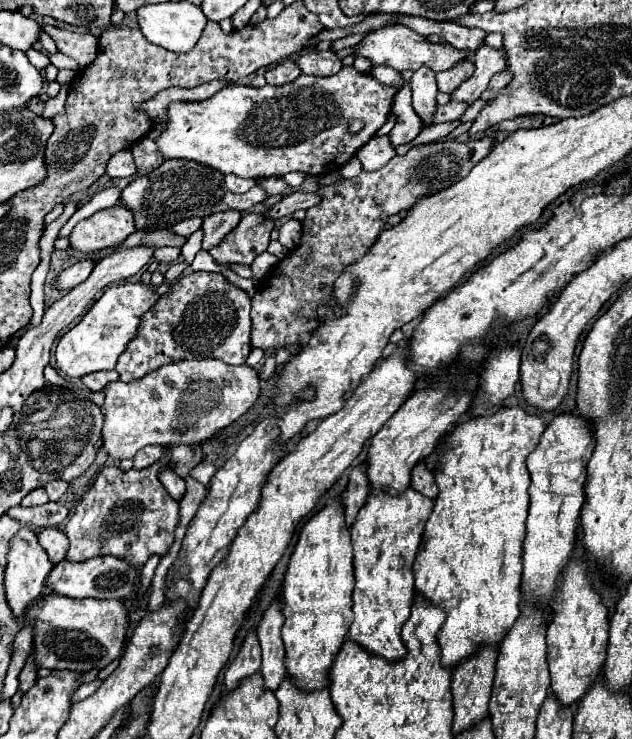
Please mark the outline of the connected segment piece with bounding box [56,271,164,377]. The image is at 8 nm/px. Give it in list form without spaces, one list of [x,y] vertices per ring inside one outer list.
[[[155,271],[150,285],[144,283],[118,283],[108,287],[102,297],[92,305],[92,309],[82,317],[82,321],[72,327],[56,347],[58,369],[68,377],[84,377],[94,371],[108,371],[116,367],[118,357],[126,351],[128,343],[136,337],[140,319],[146,311],[154,307],[160,299],[154,287],[164,283],[164,276]]]

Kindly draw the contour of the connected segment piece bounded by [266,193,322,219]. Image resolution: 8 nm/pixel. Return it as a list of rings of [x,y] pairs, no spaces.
[[[292,193],[282,197],[282,201],[278,205],[274,205],[266,217],[284,217],[284,215],[292,215],[298,209],[310,209],[314,205],[318,205],[322,201],[320,193]]]

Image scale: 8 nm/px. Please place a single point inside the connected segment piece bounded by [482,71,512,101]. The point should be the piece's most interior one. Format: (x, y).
(498, 82)

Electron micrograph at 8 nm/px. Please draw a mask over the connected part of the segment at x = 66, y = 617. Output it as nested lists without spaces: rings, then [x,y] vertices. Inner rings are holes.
[[[56,593],[34,603],[34,607],[26,611],[24,619],[36,619],[34,645],[38,665],[78,673],[104,669],[114,659],[118,659],[122,655],[126,633],[130,627],[128,609],[121,600],[73,599]]]

